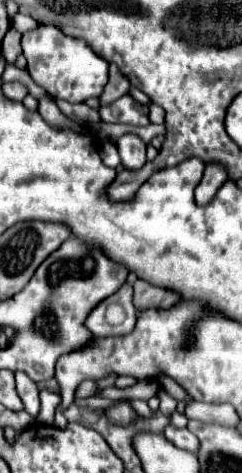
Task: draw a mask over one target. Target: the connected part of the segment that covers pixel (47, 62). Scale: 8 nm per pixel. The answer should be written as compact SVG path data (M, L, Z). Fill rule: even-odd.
M38 26L22 34L22 50L28 60L28 74L32 80L42 86L52 98L66 102L84 102L86 98L100 96L108 82L108 62L98 56L84 40L66 36L58 28Z

